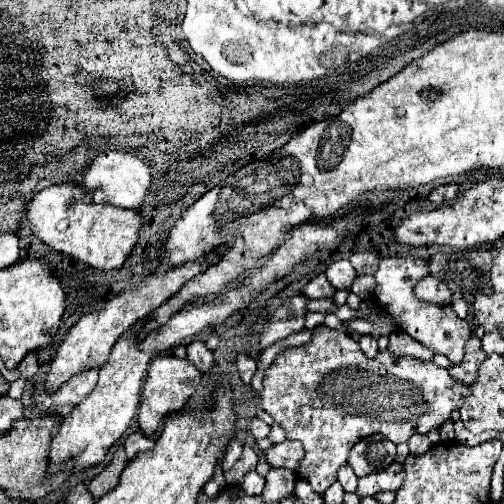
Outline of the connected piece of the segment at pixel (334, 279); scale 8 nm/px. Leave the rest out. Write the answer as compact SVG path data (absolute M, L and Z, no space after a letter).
M349 260L333 262L333 264L327 268L325 274L327 274L329 282L331 282L337 290L351 290L351 284L353 284L353 280L355 280L355 276L357 276Z

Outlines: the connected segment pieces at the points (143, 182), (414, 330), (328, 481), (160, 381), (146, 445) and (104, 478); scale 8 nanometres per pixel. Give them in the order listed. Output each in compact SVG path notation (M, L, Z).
M111 150L101 154L91 166L89 170L77 180L73 180L89 190L93 190L93 200L95 202L109 202L113 206L121 206L121 208L141 208L141 204L145 202L151 184L153 184L153 176L151 176L151 164L141 156L141 154L127 154L121 150Z
M391 256L381 258L379 270L375 274L377 302L395 320L395 324L403 332L413 336L417 342L421 342L425 348L433 350L435 354L443 354L453 364L459 364L463 360L465 342L471 338L469 324L465 320L457 318L457 314L451 310L449 304L447 306L425 304L425 302L419 302L413 296L413 286L427 274L429 274L429 266L421 258L411 258L411 256L405 256L405 258L391 258Z
M319 324L309 344L289 348L275 358L265 370L263 392L255 396L261 398L261 408L287 432L287 440L299 440L303 444L305 458L297 468L297 478L307 480L315 492L323 494L337 480L337 470L347 462L355 442L377 432L393 444L407 442L415 432L427 434L431 428L441 426L453 410L461 408L467 394L467 386L453 380L449 372L435 362L395 358L389 352L379 352L375 358L367 358L349 334Z
M157 356L147 372L143 390L141 390L141 402L139 402L139 428L147 434L153 436L161 422L173 414L183 410L183 406L187 404L187 400L191 398L191 394L195 392L195 386L201 378L201 372L189 362L189 360L181 360L177 356Z
M133 432L133 434L127 436L127 440L125 440L123 446L125 446L127 456L129 456L129 458L135 458L137 452L141 452L141 450L151 450L151 448L155 446L155 442L153 442L151 438L147 438L145 434L141 434L141 432Z
M119 446L119 448L115 450L115 454L113 454L113 460L103 468L103 472L97 474L93 480L87 482L87 490L93 494L95 500L101 498L103 494L107 494L109 490L113 490L113 488L117 486L119 476L121 476L121 472L123 472L127 460L129 460L129 458L125 456L123 448Z

